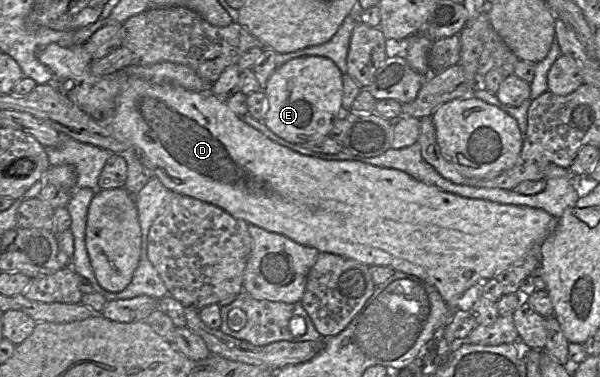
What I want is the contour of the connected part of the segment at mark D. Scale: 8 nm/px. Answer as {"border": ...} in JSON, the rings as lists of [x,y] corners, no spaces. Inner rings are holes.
{"border":[[[50,43],[37,53],[37,58],[53,72],[55,82],[61,86],[63,91],[66,91],[68,99],[100,125],[110,126],[128,139],[140,162],[152,172],[153,177],[157,177],[166,188],[175,194],[186,195],[218,206],[236,219],[244,220],[248,224],[256,225],[270,232],[282,234],[301,245],[313,247],[319,252],[349,258],[368,267],[386,266],[394,271],[415,276],[434,286],[452,310],[459,310],[457,309],[457,301],[466,290],[473,285],[494,278],[500,270],[522,259],[531,249],[538,249],[555,227],[557,219],[539,208],[469,199],[444,192],[435,186],[426,185],[400,170],[376,167],[357,161],[328,161],[300,154],[270,140],[259,130],[245,123],[228,107],[226,100],[220,99],[212,91],[191,91],[176,84],[150,82],[141,78],[130,77],[123,72],[123,69],[114,74],[97,78],[90,71],[93,58],[84,45],[61,46],[57,43]]]}

